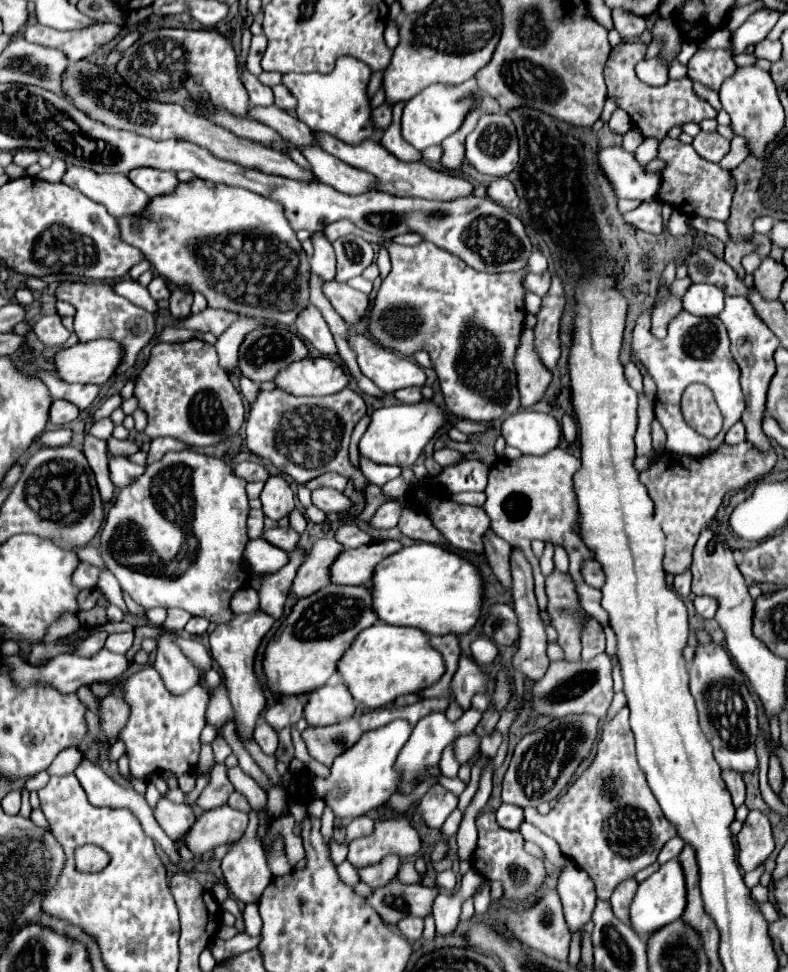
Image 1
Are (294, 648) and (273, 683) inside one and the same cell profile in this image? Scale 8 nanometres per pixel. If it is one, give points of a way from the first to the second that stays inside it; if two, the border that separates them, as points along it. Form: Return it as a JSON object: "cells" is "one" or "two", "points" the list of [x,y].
{"cells":"one","points":[[278,665],[271,672]]}

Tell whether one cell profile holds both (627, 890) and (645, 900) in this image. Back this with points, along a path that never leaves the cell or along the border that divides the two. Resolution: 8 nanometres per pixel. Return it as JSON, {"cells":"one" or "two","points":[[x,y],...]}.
{"cells":"two","points":[[632,928],[629,910],[632,901],[636,896],[639,884]]}

